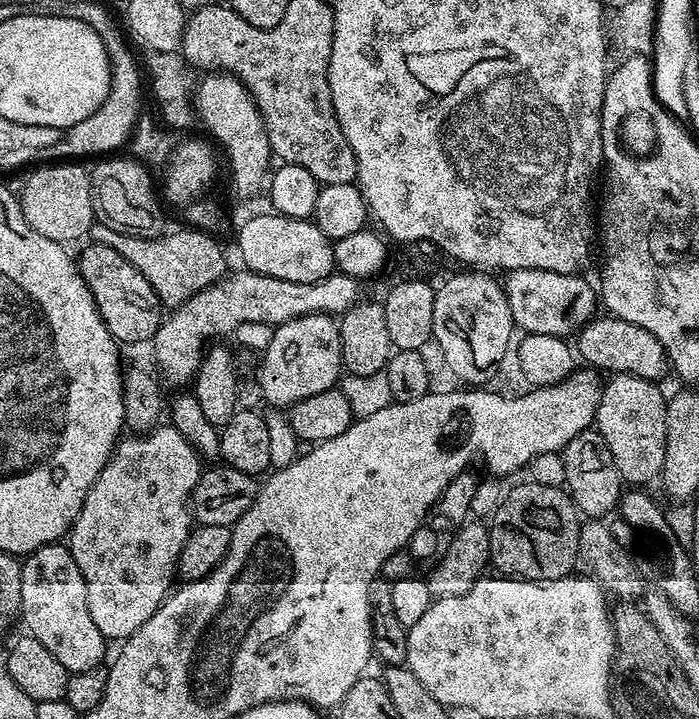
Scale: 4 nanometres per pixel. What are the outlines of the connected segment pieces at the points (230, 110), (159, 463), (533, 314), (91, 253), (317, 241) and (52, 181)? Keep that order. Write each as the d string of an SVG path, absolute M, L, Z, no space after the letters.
M218 71L205 76L208 77L201 84L199 81L194 88L195 115L199 122L201 120L212 131L211 139L219 145L222 152L224 147L224 152L228 155L228 168L232 171L232 188L242 199L248 200L259 188L261 191L265 187L268 163L273 163L274 160L264 119L253 102L252 95L235 76Z
M157 426L143 434L125 435L113 449L94 486L90 486L82 510L78 510L78 518L67 533L66 543L86 582L90 618L94 618L94 626L98 626L105 641L129 640L134 630L168 597L172 579L175 581L178 576L180 551L194 524L190 501L201 471L202 458L194 446L176 428Z
M514 268L503 277L504 293L510 306L513 325L524 334L550 334L571 337L597 315L598 292L583 280L583 275L558 274L554 270Z
M91 242L78 252L80 277L86 282L90 294L94 294L94 302L98 314L102 314L102 322L106 322L106 330L121 345L147 345L158 330L162 319L162 305L154 286L118 254L118 250L110 250L110 246L102 246Z
M279 214L252 216L240 228L236 244L240 247L243 267L270 278L282 278L286 282L318 282L336 272L333 241L318 230L311 219L286 218Z
M56 162L54 166L46 166L34 171L24 182L22 190L20 189L18 199L20 209L26 222L30 223L31 229L38 231L44 238L51 241L58 241L63 244L81 238L85 239L89 229L95 224L96 219L93 214L92 198L92 179L91 173L78 162Z

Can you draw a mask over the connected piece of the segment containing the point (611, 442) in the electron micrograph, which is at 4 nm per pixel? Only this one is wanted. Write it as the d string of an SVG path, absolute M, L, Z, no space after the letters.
M625 372L613 375L612 381L604 384L604 389L598 402L595 431L602 434L606 446L610 446L610 454L614 454L614 466L618 466L621 481L628 486L648 486L651 480L655 481L662 470L662 462L666 458L666 406L668 405L665 393L660 393L659 383L631 376Z

